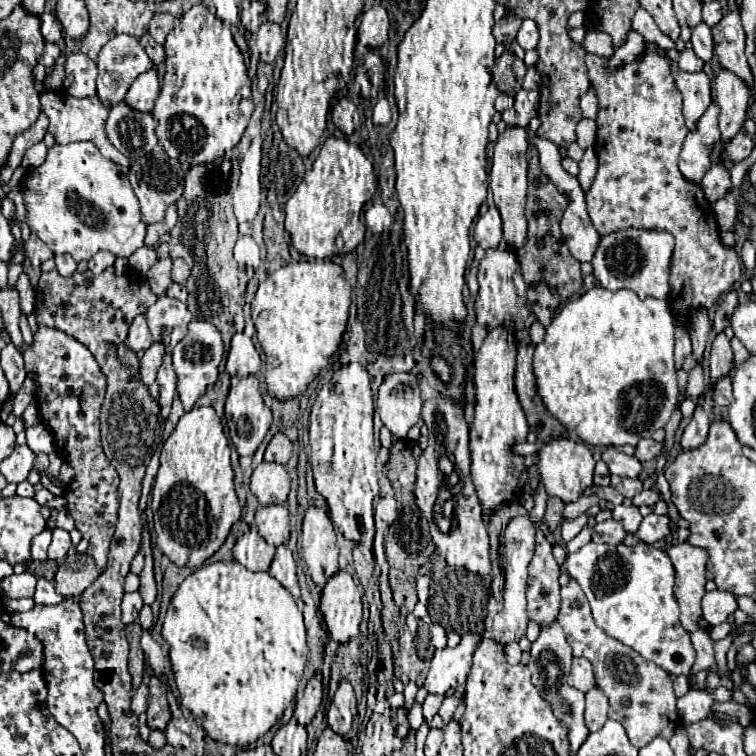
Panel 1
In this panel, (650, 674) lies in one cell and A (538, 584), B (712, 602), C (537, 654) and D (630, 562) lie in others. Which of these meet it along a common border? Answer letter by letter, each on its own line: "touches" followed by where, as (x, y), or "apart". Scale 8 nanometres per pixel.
A: touches (560, 604)
B: apart
C: touches (564, 633)
D: touches (612, 636)

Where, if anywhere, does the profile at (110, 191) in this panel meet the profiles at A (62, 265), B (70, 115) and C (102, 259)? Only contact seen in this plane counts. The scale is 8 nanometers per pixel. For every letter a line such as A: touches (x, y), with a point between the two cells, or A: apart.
A: touches (69, 254)
B: touches (97, 148)
C: touches (105, 250)

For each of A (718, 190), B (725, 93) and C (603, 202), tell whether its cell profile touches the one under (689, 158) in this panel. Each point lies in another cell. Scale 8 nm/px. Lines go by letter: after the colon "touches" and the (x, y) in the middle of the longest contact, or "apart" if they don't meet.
A: touches (709, 165)
B: touches (718, 123)
C: touches (678, 162)

